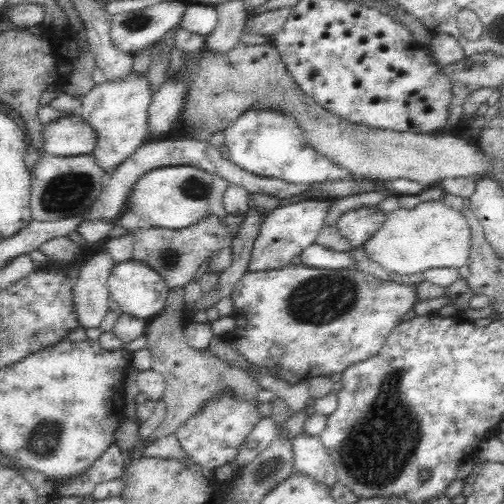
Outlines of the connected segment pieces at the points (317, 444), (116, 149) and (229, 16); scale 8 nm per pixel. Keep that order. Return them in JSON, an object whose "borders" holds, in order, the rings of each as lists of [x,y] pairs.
{"borders":[[[[302,429],[296,436],[290,438],[291,449],[294,458],[294,469],[296,472],[304,472],[311,478],[316,478],[322,483],[328,485],[328,489],[331,490],[331,484],[337,479],[335,466],[331,461],[330,455],[324,446],[324,443],[320,440],[319,436],[312,436],[304,429]]],[[[132,69],[125,77],[106,79],[99,85],[94,85],[83,97],[80,114],[96,131],[98,142],[92,150],[92,155],[98,163],[108,168],[125,161],[138,147],[150,132],[148,123],[148,108],[154,96],[154,89],[150,85],[148,71],[138,73]]],[[[229,1],[214,6],[217,10],[217,25],[210,34],[205,36],[205,45],[212,54],[228,54],[239,44],[240,34],[248,12],[243,1]]]]}

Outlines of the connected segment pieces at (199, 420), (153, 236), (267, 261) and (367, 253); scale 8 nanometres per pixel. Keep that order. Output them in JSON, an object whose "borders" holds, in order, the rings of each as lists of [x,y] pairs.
{"borders":[[[[222,394],[218,400],[206,404],[200,414],[184,422],[175,436],[179,440],[184,452],[204,469],[216,469],[227,462],[234,462],[241,442],[260,420],[256,402],[236,400],[231,394]]],[[[212,214],[186,229],[176,231],[157,227],[139,229],[134,236],[133,258],[156,271],[169,289],[184,288],[207,259],[219,250],[231,248],[234,236],[223,220]]],[[[330,199],[306,200],[268,211],[262,222],[260,234],[251,246],[246,274],[282,269],[289,266],[294,258],[301,256],[308,246],[315,243],[320,230],[325,226],[327,213],[332,206]]],[[[440,200],[421,202],[413,210],[401,208],[388,213],[388,219],[359,246],[366,259],[400,276],[424,274],[434,268],[459,269],[469,260],[470,229],[463,213],[446,207]]]]}

